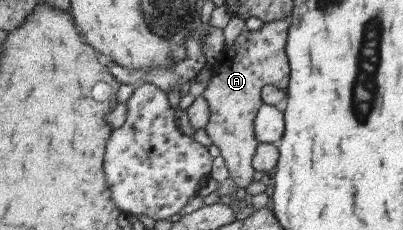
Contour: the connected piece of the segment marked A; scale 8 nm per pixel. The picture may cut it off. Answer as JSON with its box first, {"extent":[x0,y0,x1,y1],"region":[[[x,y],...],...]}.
{"extent":[203,19,290,190],"region":[[[287,19],[264,23],[257,32],[245,30],[240,32],[236,42],[225,49],[215,65],[211,66],[213,75],[204,90],[203,98],[209,105],[210,117],[206,124],[206,133],[212,143],[220,149],[220,153],[235,190],[247,187],[254,182],[255,174],[252,167],[258,142],[254,136],[253,123],[262,106],[261,89],[266,85],[276,85],[288,92],[290,84],[290,62],[286,56],[286,40],[288,40]]]}

